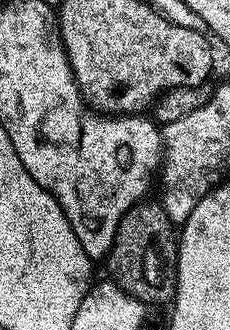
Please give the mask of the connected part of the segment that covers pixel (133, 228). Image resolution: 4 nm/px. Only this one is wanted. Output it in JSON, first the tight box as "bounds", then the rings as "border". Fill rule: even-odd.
{"bounds":[106,202,180,306],"border":[[[141,202],[134,205],[122,218],[112,243],[112,250],[106,257],[106,265],[112,271],[111,279],[126,292],[147,306],[153,304],[171,305],[176,299],[176,263],[180,253],[178,228],[166,214],[159,202]]]}

